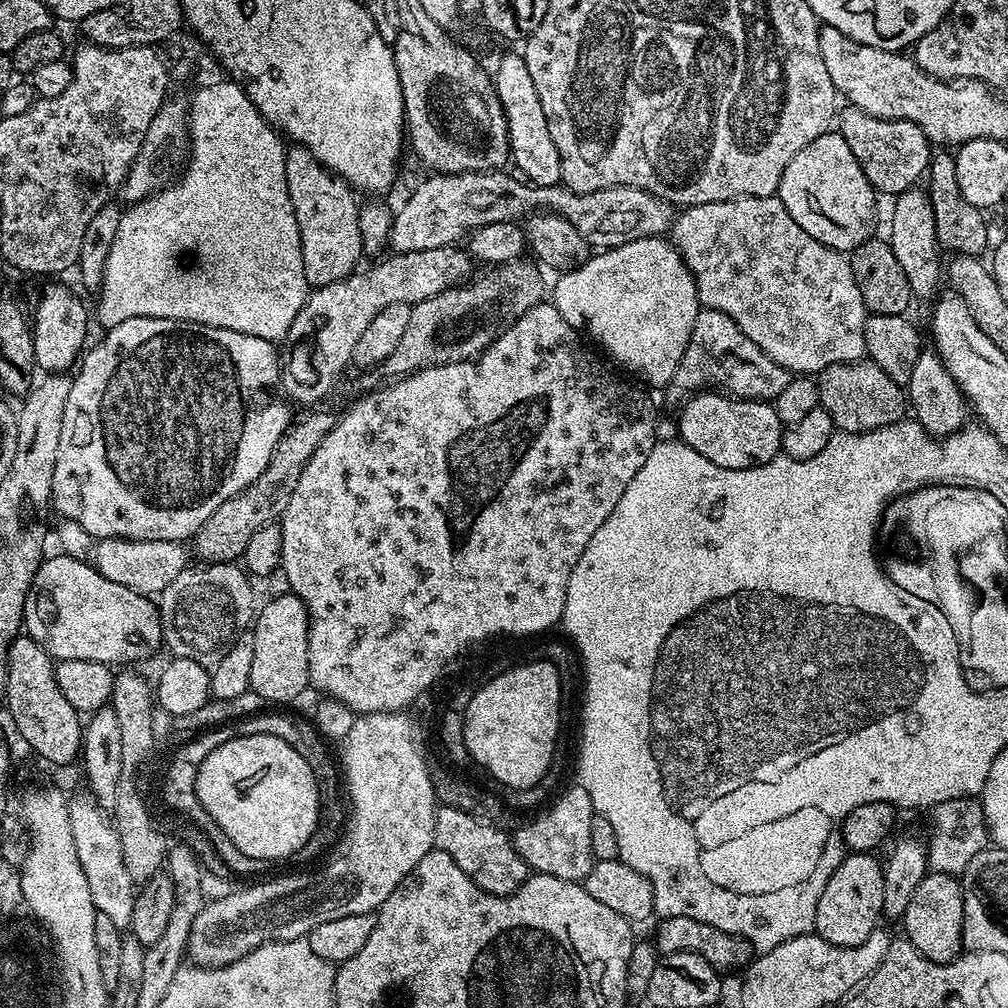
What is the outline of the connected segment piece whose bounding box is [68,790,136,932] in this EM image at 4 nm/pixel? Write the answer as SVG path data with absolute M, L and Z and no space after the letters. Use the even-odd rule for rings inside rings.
M88 790L69 797L68 813L75 849L78 851L79 862L82 863L86 882L89 883L91 900L96 906L96 911L109 915L122 932L127 931L132 924L136 890L122 860L121 840L115 823L111 820L107 809Z

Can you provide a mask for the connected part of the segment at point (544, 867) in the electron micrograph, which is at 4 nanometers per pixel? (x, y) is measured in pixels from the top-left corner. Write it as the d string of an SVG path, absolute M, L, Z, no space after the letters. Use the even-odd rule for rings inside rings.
M579 786L568 788L545 812L540 812L529 824L521 826L512 836L516 853L527 862L533 873L550 874L554 878L583 882L594 863L590 846L590 826L596 817L596 809L590 802L590 794Z

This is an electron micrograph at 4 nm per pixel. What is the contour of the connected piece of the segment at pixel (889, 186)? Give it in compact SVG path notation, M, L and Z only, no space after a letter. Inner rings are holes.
M851 106L845 107L838 116L838 130L842 138L846 138L846 146L854 153L854 158L858 158L858 166L862 166L862 174L876 189L877 193L888 195L888 198L895 198L907 188L919 185L922 177L928 171L928 165L934 155L934 148L926 138L926 134L917 124L909 120L883 120L877 116L866 114L860 108Z

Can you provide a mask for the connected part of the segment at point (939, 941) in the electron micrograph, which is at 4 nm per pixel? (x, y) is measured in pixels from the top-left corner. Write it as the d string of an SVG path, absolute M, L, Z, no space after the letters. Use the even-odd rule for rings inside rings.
M929 871L928 875L918 882L910 902L902 917L903 935L918 950L935 964L948 964L961 955L964 943L964 899L957 877L944 872Z

